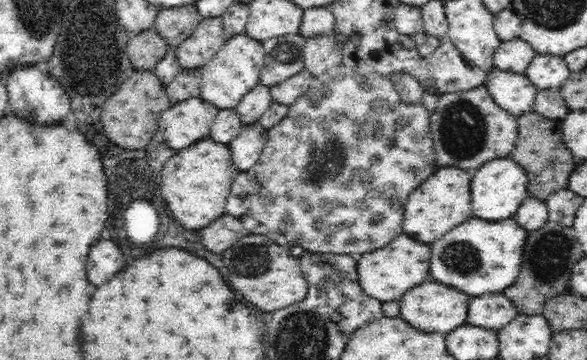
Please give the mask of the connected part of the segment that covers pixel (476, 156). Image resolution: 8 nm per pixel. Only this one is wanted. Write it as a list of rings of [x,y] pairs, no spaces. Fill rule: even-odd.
[[[480,85],[469,91],[439,95],[437,106],[430,115],[430,134],[433,140],[434,154],[440,167],[481,168],[486,162],[504,158],[511,154],[518,136],[517,117],[500,108],[494,102],[486,85]]]

